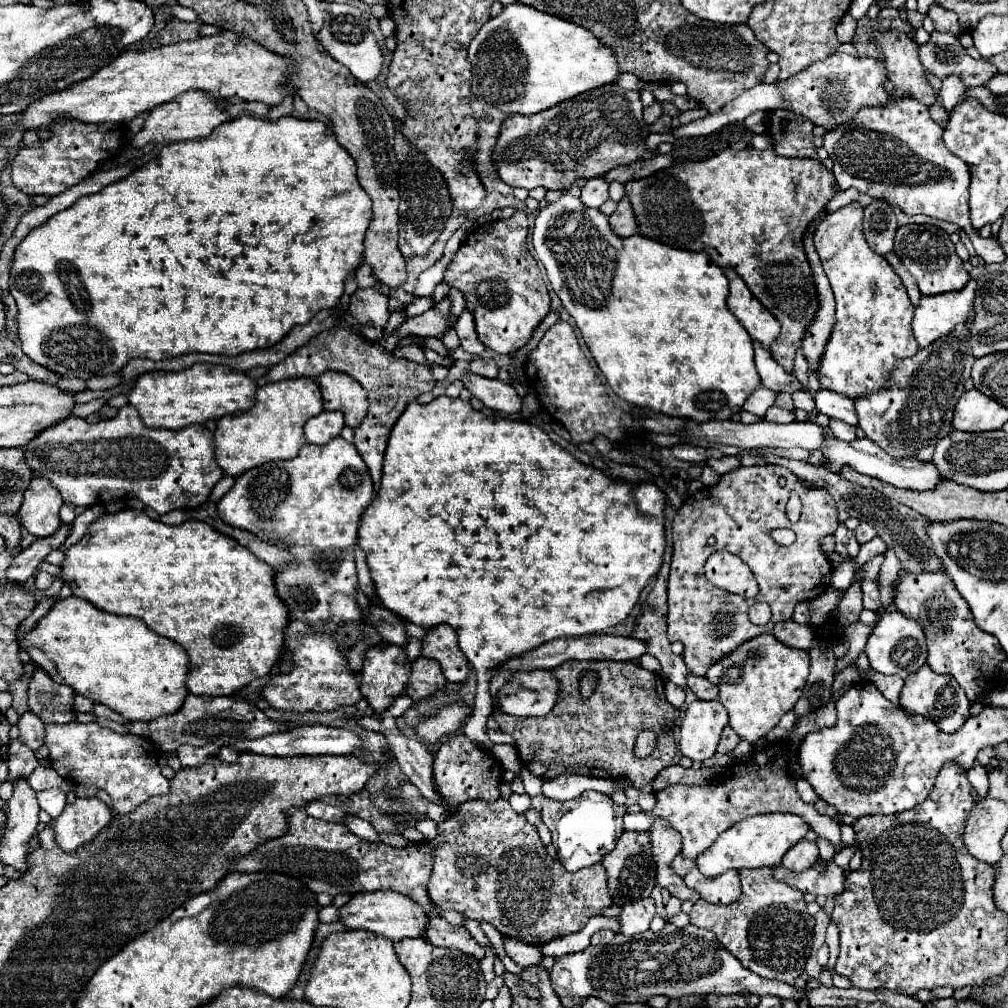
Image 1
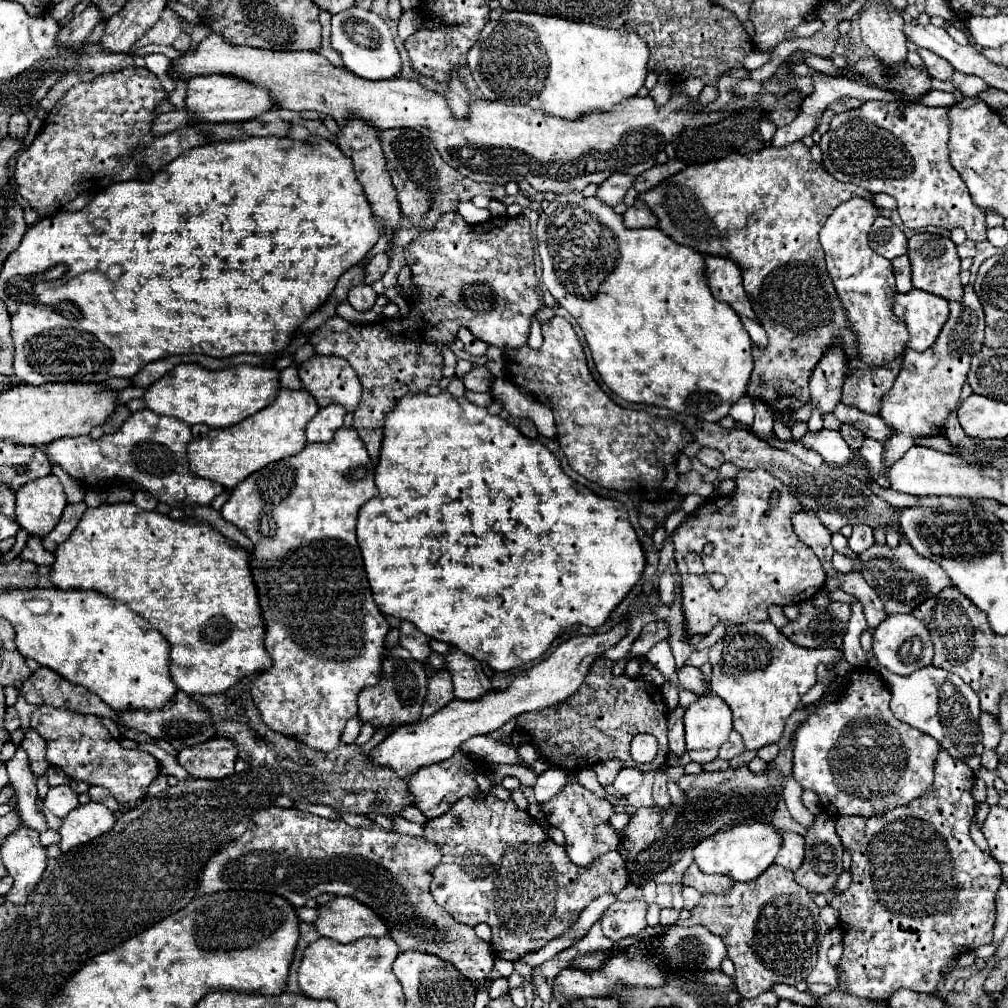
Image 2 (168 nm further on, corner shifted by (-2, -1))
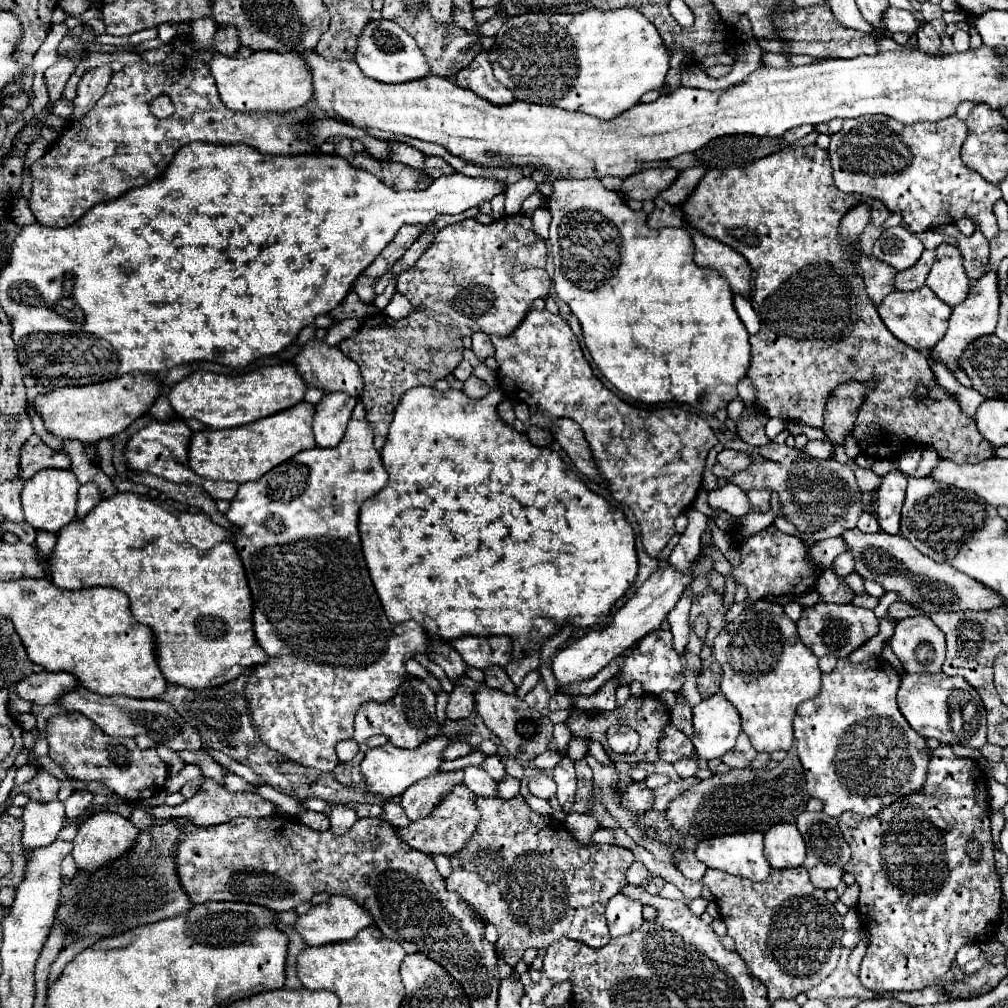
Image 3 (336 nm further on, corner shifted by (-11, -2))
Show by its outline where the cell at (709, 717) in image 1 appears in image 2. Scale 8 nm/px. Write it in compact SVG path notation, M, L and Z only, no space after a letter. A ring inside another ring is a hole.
M699 696L683 716L687 754L693 762L705 764L717 758L719 748L733 730L729 706L719 696Z

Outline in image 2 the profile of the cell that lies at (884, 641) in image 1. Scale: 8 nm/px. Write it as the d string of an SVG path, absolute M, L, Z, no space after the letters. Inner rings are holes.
M893 614L873 630L873 654L881 666L895 674L907 676L919 668L931 666L933 642L929 638L927 626L913 614Z

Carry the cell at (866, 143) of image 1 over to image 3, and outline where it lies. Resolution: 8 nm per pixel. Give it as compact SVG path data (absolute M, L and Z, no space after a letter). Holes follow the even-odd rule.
M956 115L946 117L936 123L914 123L902 125L890 117L858 117L844 121L842 131L830 135L828 155L834 169L836 187L844 193L864 193L868 197L880 199L890 211L900 211L908 229L912 233L930 231L942 225L956 223L958 219L970 219L984 237L996 237L998 225L994 215L994 203L1002 199L996 185L984 181L976 171L968 169L960 159L960 147L966 141L966 123Z

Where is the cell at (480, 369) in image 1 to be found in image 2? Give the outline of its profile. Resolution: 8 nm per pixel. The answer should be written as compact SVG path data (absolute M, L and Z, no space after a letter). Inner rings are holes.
M475 366L471 372L463 376L463 384L471 392L489 392L489 384L491 384L489 370L485 366Z

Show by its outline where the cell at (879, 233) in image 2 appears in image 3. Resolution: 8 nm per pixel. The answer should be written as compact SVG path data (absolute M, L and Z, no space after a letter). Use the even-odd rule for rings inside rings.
M896 225L896 227L886 229L878 237L878 241L872 249L872 255L878 257L880 261L892 265L894 269L904 271L920 259L922 251L924 251L922 241L914 233L910 233L906 227Z

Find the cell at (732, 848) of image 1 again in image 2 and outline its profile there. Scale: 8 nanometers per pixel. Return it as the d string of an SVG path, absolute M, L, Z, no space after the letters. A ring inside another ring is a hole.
M759 822L739 824L731 830L717 832L715 836L709 836L703 842L699 842L693 848L693 856L695 856L695 864L705 874L723 874L737 882L751 882L773 864L779 852L779 844L781 844L781 836L777 828L773 828L771 824L759 824Z

